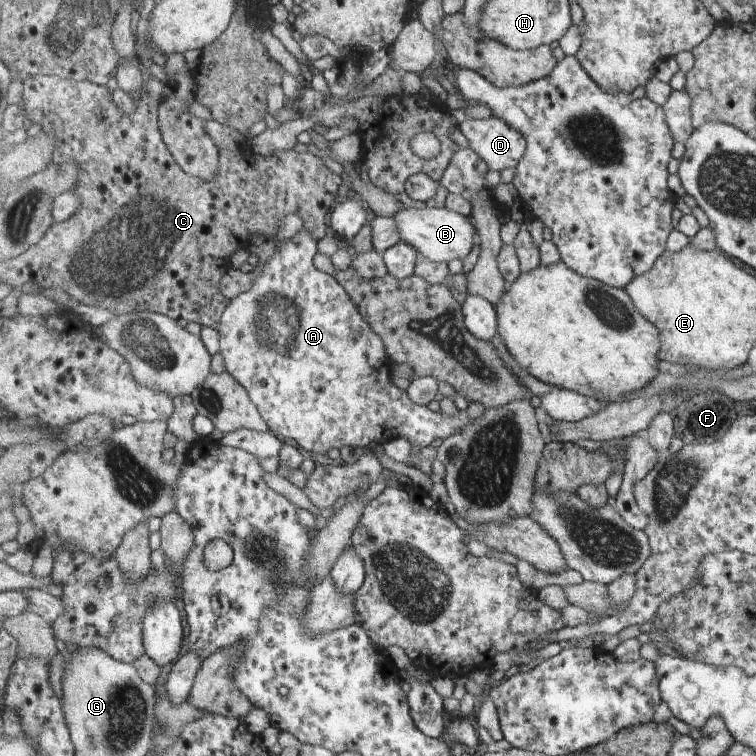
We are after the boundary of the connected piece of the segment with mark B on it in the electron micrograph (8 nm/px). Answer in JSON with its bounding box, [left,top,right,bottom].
[393,206,477,263]

